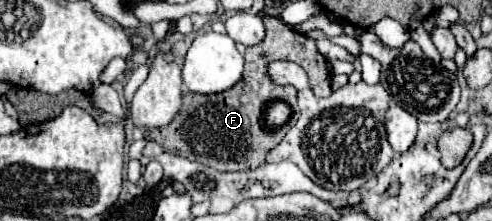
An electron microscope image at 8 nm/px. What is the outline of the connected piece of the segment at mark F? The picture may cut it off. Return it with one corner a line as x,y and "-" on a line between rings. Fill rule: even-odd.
265,17
265,27
267,27
267,37
259,43
259,45
253,45
253,47
247,47
245,51
245,73
243,73
243,79
223,91
223,93
215,93
215,95
197,95
197,93
191,93
191,91
185,91
183,93
183,107
179,109
177,117
173,117
173,121
167,125
167,127
161,127
161,129
153,129
147,139
153,139
157,141
165,151
171,151
179,157
185,157
185,159
191,159
191,161
197,161
197,163
203,163
203,165
209,165
213,169
219,169
219,171
245,171
245,169
253,169
253,167
259,167
265,163
265,155
269,149
273,149
285,135
285,131
289,127
293,127
293,121
297,121
297,107
291,105
291,117
289,121
279,127
279,129
265,129
265,123
263,123
263,109
269,101
285,101
289,99
289,95
275,95
273,89
271,89
271,81
269,81
269,75
267,75
267,63
273,61
273,59
287,59
287,61
295,61
299,63
307,75
309,75
309,81
311,81
311,89
317,97
329,97
333,93
331,89
331,71
329,71
329,63
327,59
319,53
317,45
313,39
309,39
307,35
301,35
297,31
293,31
293,27
289,27
287,23
283,23
281,19
277,17

